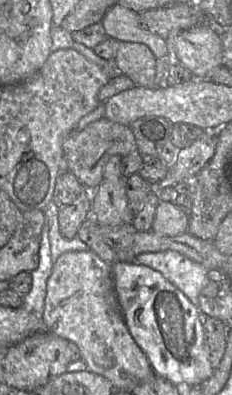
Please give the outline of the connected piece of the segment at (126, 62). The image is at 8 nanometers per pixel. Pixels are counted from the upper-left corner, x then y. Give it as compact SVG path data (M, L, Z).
M119 42L114 62L134 85L145 88L158 87L155 85L156 58L145 44Z

